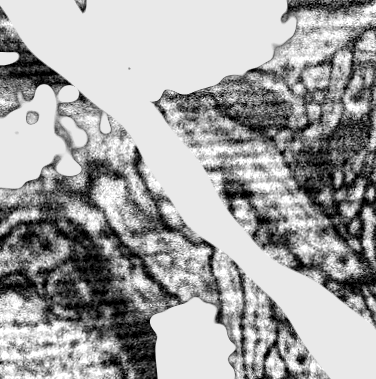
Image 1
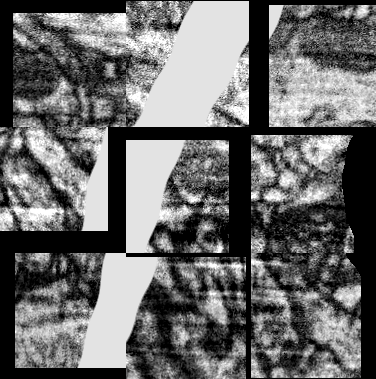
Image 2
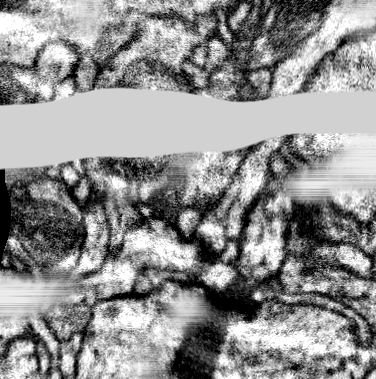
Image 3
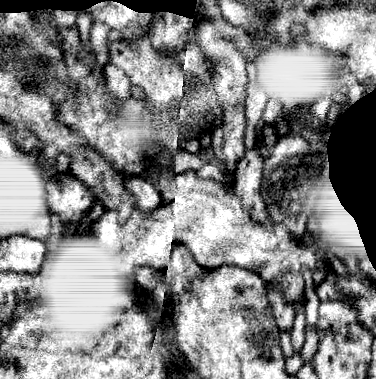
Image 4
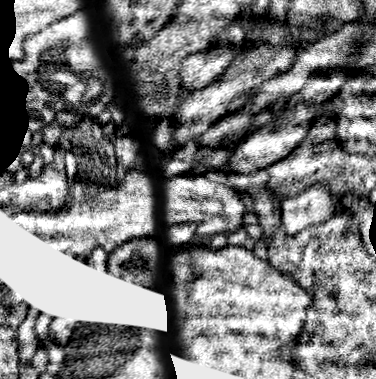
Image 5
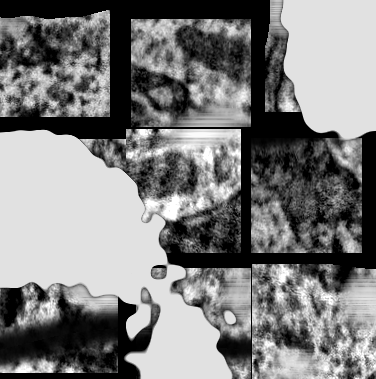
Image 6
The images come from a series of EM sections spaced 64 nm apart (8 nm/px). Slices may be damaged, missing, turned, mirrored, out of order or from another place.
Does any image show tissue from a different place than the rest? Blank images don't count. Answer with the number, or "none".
6

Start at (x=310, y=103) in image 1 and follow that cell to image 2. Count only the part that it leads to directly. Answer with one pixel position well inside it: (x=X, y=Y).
(x=288, y=180)

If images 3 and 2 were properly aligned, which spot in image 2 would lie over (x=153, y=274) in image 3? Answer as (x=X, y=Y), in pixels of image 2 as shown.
(x=203, y=290)

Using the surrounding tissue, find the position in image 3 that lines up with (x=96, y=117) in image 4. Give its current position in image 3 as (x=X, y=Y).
(x=239, y=79)

